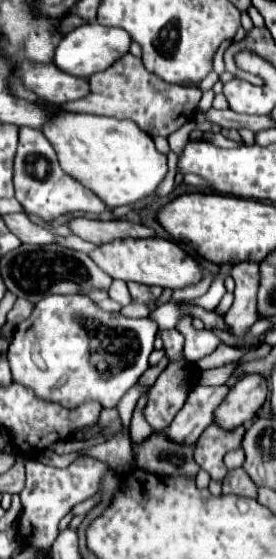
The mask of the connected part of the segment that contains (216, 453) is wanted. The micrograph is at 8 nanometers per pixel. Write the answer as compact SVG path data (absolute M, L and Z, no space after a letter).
M212 423L208 429L204 429L204 433L196 443L196 463L202 469L206 469L212 479L222 481L224 475L228 473L222 459L228 451L234 451L240 447L244 431L246 431L244 425L226 431L220 425Z

